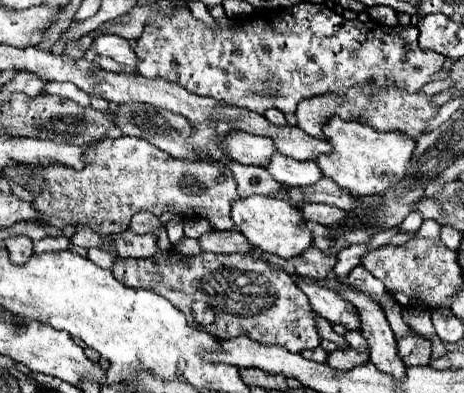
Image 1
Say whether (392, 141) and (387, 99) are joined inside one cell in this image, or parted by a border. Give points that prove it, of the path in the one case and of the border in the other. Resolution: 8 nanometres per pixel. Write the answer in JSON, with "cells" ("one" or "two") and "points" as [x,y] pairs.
{"cells":"two","points":[[325,139],[323,127],[332,116],[339,116],[344,120],[362,120],[363,123],[369,124],[376,130],[405,132],[408,136],[415,139]]}

